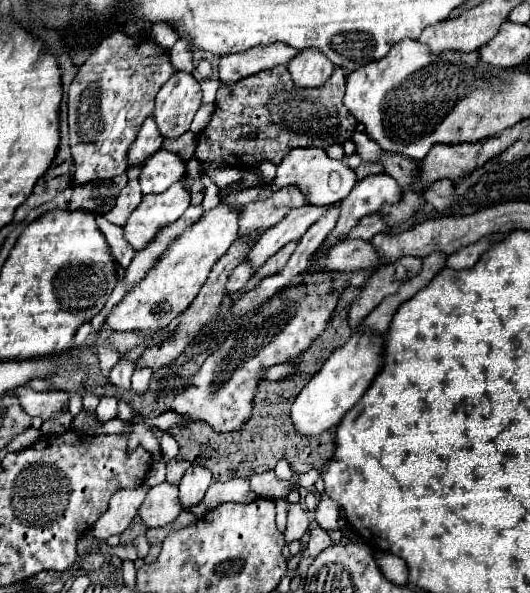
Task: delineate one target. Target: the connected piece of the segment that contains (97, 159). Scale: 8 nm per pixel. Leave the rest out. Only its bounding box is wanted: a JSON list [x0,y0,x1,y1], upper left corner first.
[69,31,177,183]

